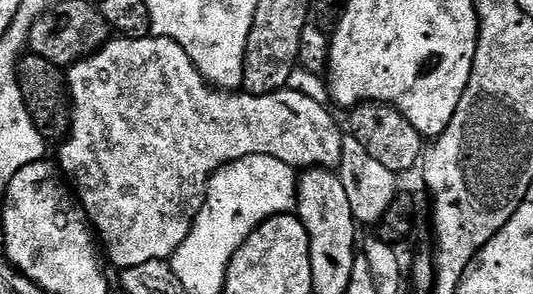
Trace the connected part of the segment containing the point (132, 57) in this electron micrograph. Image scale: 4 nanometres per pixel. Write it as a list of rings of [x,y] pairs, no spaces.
[[[119,35],[114,39],[100,45],[98,49],[87,54],[86,57],[79,58],[66,70],[65,89],[69,97],[71,93],[71,130],[68,131],[67,138],[64,139],[63,146],[59,149],[57,165],[65,174],[66,180],[73,186],[74,196],[77,198],[106,260],[108,257],[116,265],[116,270],[122,271],[149,261],[167,261],[173,256],[177,247],[181,247],[181,243],[187,238],[188,230],[191,229],[193,206],[202,198],[207,188],[207,178],[216,169],[220,169],[230,161],[236,161],[241,157],[272,157],[273,159],[281,159],[281,163],[285,163],[296,171],[306,171],[316,167],[331,169],[338,166],[345,133],[344,130],[339,130],[338,123],[331,118],[330,111],[326,109],[328,106],[324,102],[309,99],[309,95],[301,95],[289,87],[265,95],[253,95],[242,91],[224,91],[218,87],[212,87],[204,81],[195,64],[189,59],[189,55],[185,55],[182,47],[167,37]]]

